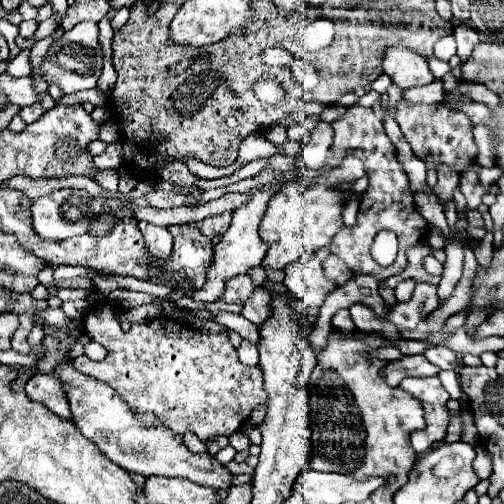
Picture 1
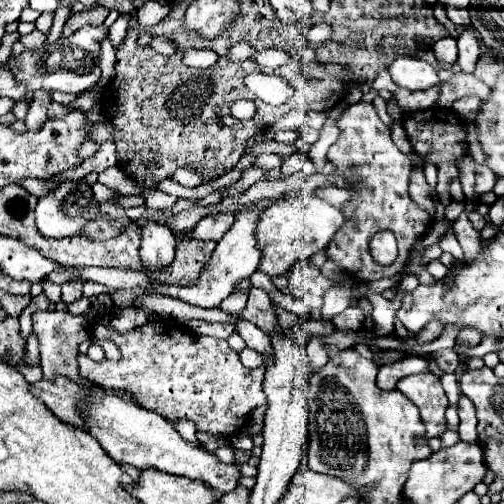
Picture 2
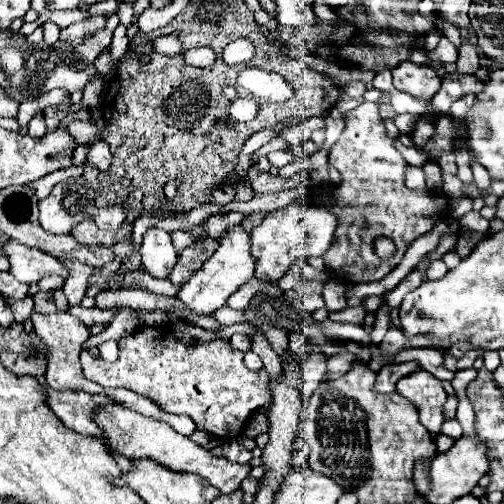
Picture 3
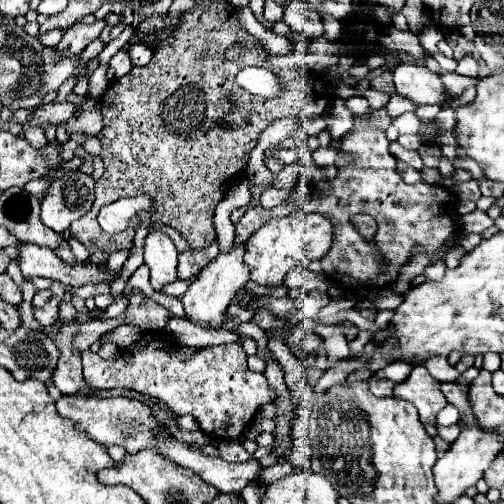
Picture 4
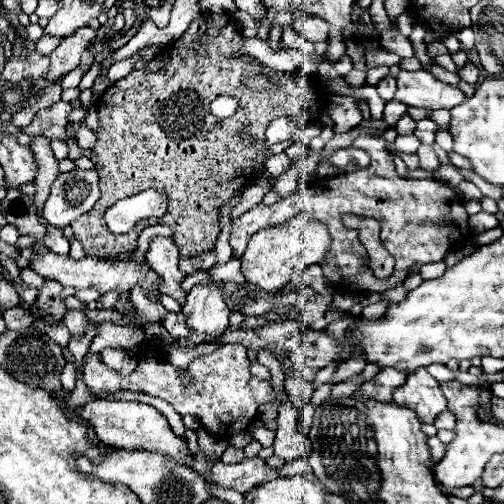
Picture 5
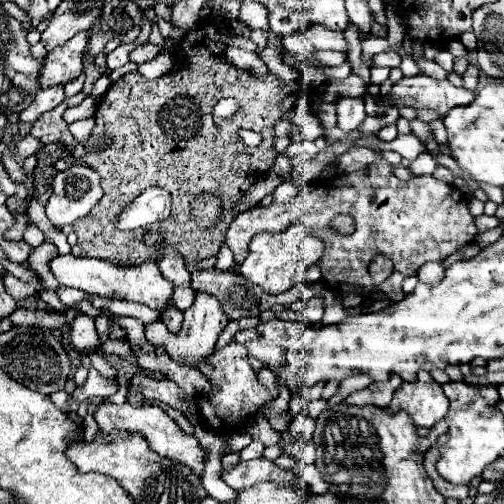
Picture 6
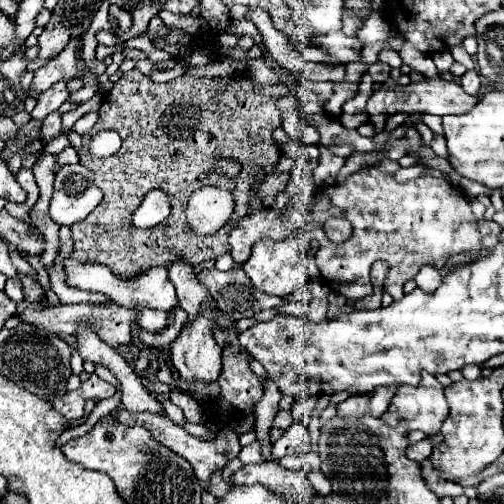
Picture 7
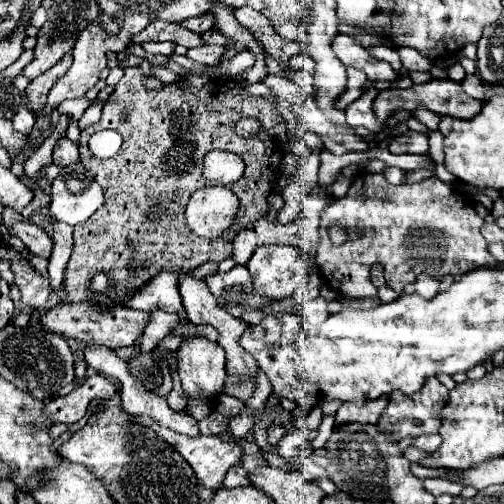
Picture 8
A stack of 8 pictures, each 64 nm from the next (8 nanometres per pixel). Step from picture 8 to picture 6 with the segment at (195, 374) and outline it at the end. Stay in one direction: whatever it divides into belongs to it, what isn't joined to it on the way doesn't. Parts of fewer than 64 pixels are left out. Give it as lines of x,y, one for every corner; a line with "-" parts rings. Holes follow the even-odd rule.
198,292
192,308
188,308
184,312
184,322
182,322
180,332
169,332
165,324
158,321
145,325
145,336
155,346
164,347
172,360
178,362
178,358
186,358
188,368
198,368
198,366
202,366
206,362
206,358
210,354
214,354
216,340
218,340
218,336
220,336
220,332
224,330
226,324
228,324
228,316
224,316
224,312
220,308
220,302
214,296
208,296
206,292

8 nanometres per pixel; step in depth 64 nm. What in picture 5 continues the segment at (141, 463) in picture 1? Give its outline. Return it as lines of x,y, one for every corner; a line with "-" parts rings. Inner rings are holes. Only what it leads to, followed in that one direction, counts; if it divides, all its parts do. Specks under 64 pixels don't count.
194,456
192,468
200,476
210,478
212,482
216,482
220,486
238,490
242,494
264,484
264,482
268,482
268,480
280,478
280,472
276,468
270,468
266,464
266,460
262,460
262,458
246,458
240,464
216,462
214,466
208,466
204,456

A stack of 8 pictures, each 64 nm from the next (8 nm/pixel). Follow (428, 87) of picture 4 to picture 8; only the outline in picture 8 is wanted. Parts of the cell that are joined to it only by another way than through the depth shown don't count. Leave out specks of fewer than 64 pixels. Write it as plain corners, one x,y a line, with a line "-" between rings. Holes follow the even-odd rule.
434,78
434,80
426,82
426,84
418,84
418,86
412,86
412,88
396,88
396,90
390,92
390,94
378,96
378,98
376,98
376,110
374,110
374,112
376,112
376,118
378,118
382,124
384,124
384,122
390,118
390,114
392,114
392,110
390,110
392,106
390,106
390,104
394,104
396,108
408,110
408,112
416,110
418,106
424,106
424,108
440,114
440,116
448,114
448,116
454,116
454,118
460,118
460,120
470,120
470,118
474,118
474,116
482,110
482,106
484,106
484,102
478,102
478,100
470,98
470,96
462,90
462,86
460,86
458,82
454,82
454,80
450,80
450,78

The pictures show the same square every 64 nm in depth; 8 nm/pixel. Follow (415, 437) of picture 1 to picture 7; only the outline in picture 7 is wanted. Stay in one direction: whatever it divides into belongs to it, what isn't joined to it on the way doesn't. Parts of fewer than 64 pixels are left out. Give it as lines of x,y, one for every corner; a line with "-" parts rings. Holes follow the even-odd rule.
400,386
382,416
384,422
406,422
406,430
422,430
424,434
438,434
448,416
448,404
442,390
436,388
404,388

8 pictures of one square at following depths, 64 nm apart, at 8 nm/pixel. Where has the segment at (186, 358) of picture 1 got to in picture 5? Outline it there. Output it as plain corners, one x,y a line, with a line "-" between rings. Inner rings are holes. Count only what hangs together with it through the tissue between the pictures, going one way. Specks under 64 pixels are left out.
224,344
216,352
196,358
188,366
188,372
192,374
192,382
184,386
182,380
178,378
178,368
166,360
158,360
158,356
152,356
152,360
142,358
130,376
122,376
110,370
100,360
100,356
88,354
84,362
84,382
92,394
112,394
118,390
132,390
132,392
158,396
168,404
172,404
172,408
178,414
196,416
208,432
220,438
230,438
232,434
246,430
250,426
250,420
256,416
258,406
272,402
276,398
270,382
252,376
248,366
250,360
242,344

